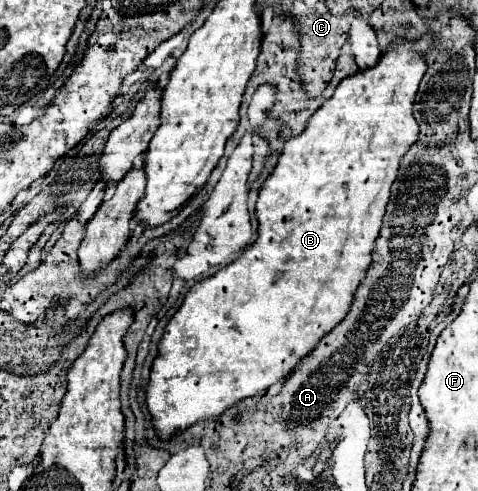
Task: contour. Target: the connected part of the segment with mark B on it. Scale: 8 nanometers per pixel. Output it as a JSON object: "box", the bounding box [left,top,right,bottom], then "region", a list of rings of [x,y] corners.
{"box":[146,36,432,440],"region":[[[426,36],[426,38],[418,40],[418,42],[396,40],[392,44],[392,48],[378,60],[378,64],[374,68],[362,70],[362,72],[342,80],[338,84],[334,96],[330,100],[326,100],[324,106],[318,108],[312,114],[312,118],[308,120],[304,132],[300,136],[296,136],[296,138],[286,140],[284,150],[282,150],[282,154],[278,158],[278,164],[274,166],[274,170],[264,180],[264,184],[262,184],[262,188],[258,192],[258,202],[256,202],[258,236],[256,236],[256,240],[232,264],[228,264],[226,268],[220,268],[214,276],[208,276],[208,278],[200,280],[198,284],[194,284],[190,288],[190,292],[186,294],[182,306],[176,310],[176,314],[172,316],[172,320],[164,328],[164,336],[162,336],[162,340],[158,344],[158,356],[152,362],[150,382],[146,386],[146,408],[148,408],[150,416],[152,416],[152,426],[154,426],[156,436],[160,440],[170,440],[178,432],[184,432],[186,428],[194,426],[200,420],[216,420],[218,416],[222,416],[228,408],[236,406],[238,402],[242,402],[246,398],[252,398],[252,396],[258,396],[258,394],[266,392],[272,384],[276,384],[278,380],[288,378],[300,366],[300,362],[306,356],[312,354],[316,344],[326,334],[330,334],[334,326],[338,326],[346,318],[346,314],[350,312],[352,300],[356,296],[356,290],[362,284],[362,280],[366,278],[366,272],[368,272],[368,268],[372,264],[374,240],[380,234],[380,224],[382,224],[384,208],[386,208],[386,204],[390,200],[392,182],[398,176],[400,158],[418,140],[418,124],[416,124],[416,120],[412,116],[412,104],[414,104],[414,96],[418,92],[418,84],[420,84],[420,80],[422,80],[422,76],[426,72],[424,52],[428,50],[430,44],[432,44],[432,36]]]}

